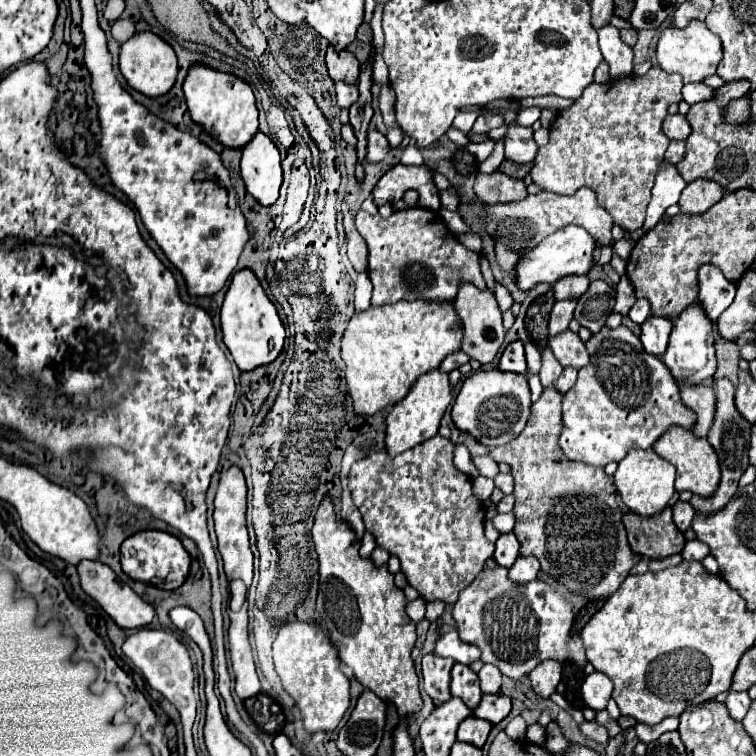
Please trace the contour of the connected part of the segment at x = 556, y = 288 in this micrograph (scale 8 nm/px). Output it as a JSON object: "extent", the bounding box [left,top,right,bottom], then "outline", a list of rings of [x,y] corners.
{"extent":[553,276,589,300],"outline":[[[565,276],[559,278],[553,284],[553,296],[557,300],[565,300],[565,298],[579,298],[589,286],[589,278],[587,276]]]}

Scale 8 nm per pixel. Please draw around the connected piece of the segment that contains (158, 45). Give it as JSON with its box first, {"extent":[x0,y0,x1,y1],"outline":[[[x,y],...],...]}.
{"extent":[119,32,177,96],"outline":[[[137,32],[133,38],[121,44],[119,70],[127,84],[145,96],[161,96],[171,90],[177,78],[177,56],[175,50],[153,32]]]}

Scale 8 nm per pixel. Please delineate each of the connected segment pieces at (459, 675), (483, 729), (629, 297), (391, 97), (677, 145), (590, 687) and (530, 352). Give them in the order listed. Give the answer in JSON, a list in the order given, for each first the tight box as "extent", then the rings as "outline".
[{"extent":[451,664,481,710],"outline":[[[455,664],[451,670],[451,694],[461,698],[469,710],[475,710],[481,702],[481,688],[479,688],[479,678],[475,672],[471,672],[469,666],[465,664]]]},{"extent":[457,716,491,746],"outline":[[[467,716],[457,730],[457,740],[461,742],[469,742],[473,746],[483,746],[487,736],[491,732],[491,724],[487,720],[481,720],[477,716]]]},{"extent":[613,275,635,316],"outline":[[[623,275],[621,276],[615,290],[615,304],[613,312],[620,313],[622,316],[627,316],[635,302],[635,290],[627,275]]]},{"extent":[379,84,397,130],"outline":[[[385,84],[381,88],[381,96],[379,96],[379,108],[383,112],[383,122],[387,126],[387,130],[395,128],[397,126],[397,120],[395,120],[395,94],[393,94],[393,88],[389,84]]]},{"extent":[665,140,685,165],"outline":[[[671,140],[665,152],[665,160],[673,165],[679,163],[685,155],[685,142]]]},{"extent":[581,672,613,710],"outline":[[[601,672],[587,674],[581,684],[583,702],[593,710],[603,710],[607,706],[609,698],[611,698],[611,690],[613,690],[613,684],[611,684],[609,676],[605,676]]]},{"extent":[523,336,541,374],"outline":[[[529,336],[523,338],[523,344],[525,344],[525,354],[527,354],[529,374],[539,374],[539,370],[541,370],[541,350],[531,342]]]}]

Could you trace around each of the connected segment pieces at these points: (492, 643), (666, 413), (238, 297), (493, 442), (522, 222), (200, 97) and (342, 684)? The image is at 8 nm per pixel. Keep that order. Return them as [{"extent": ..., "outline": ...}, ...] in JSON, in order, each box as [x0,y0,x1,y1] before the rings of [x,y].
[{"extent":[453,566,585,680],"outline":[[[497,566],[493,570],[481,570],[479,576],[459,594],[459,600],[453,608],[453,618],[457,622],[457,630],[461,634],[461,640],[475,644],[481,648],[481,660],[495,664],[505,676],[519,680],[527,676],[539,662],[553,658],[553,660],[573,660],[581,668],[585,666],[585,650],[583,642],[577,636],[571,636],[571,626],[575,620],[573,608],[569,602],[565,602],[555,590],[551,590],[547,584],[533,580],[529,584],[515,584],[509,582],[507,570]]]},{"extent":[559,326,695,468],"outline":[[[619,326],[615,330],[603,328],[599,334],[593,334],[585,342],[585,346],[589,350],[591,362],[579,370],[575,386],[567,394],[563,394],[565,426],[559,438],[559,446],[569,460],[605,468],[613,460],[623,460],[633,448],[651,448],[653,442],[673,424],[687,430],[693,428],[695,412],[683,404],[677,382],[669,374],[669,368],[657,356],[647,354],[641,340],[627,326]]]},{"extent":[221,268,285,370],"outline":[[[249,268],[235,272],[231,278],[229,290],[221,306],[221,330],[223,330],[223,342],[227,344],[239,370],[253,370],[257,366],[269,364],[277,358],[277,354],[283,348],[285,328],[279,320],[273,302],[267,298],[257,276]]]},{"extent":[451,368,531,446],"outline":[[[499,368],[477,370],[471,376],[467,376],[463,380],[463,386],[461,386],[461,390],[455,398],[453,408],[451,408],[451,418],[453,418],[455,426],[459,430],[465,430],[465,432],[473,434],[485,446],[503,446],[509,440],[513,440],[515,436],[519,436],[521,430],[525,428],[529,416],[531,416],[531,392],[529,392],[527,376],[525,374],[515,374],[515,372],[503,372]]]},{"extent":[441,186,613,276],"outline":[[[451,186],[449,190],[441,190],[441,208],[451,210],[451,212],[459,212],[461,208],[473,208],[479,206],[485,212],[485,232],[495,240],[495,256],[497,256],[497,264],[499,268],[509,274],[515,276],[517,270],[517,262],[529,252],[533,250],[543,238],[547,238],[549,234],[553,234],[555,230],[567,226],[567,224],[577,224],[583,226],[593,238],[597,238],[599,246],[603,244],[611,244],[611,226],[613,220],[609,218],[609,214],[603,210],[603,206],[597,204],[593,190],[589,188],[579,188],[575,194],[571,196],[557,196],[553,192],[541,190],[537,194],[529,194],[523,200],[515,200],[515,202],[495,202],[495,204],[485,204],[485,202],[465,202],[463,194],[459,194],[461,190],[457,186]]]},{"extent":[183,64,259,148],"outline":[[[193,64],[187,70],[183,92],[191,118],[197,124],[201,124],[207,132],[215,130],[217,138],[229,148],[243,148],[245,142],[249,142],[249,138],[253,138],[253,134],[259,130],[255,96],[251,86],[243,78],[235,74],[219,72],[205,64]]]},{"extent":[273,622,349,734],"outline":[[[289,622],[289,624],[281,626],[281,630],[279,630],[279,634],[273,642],[273,660],[275,660],[275,670],[281,678],[283,688],[297,702],[297,706],[301,710],[305,730],[309,734],[313,734],[313,732],[333,732],[337,728],[337,724],[341,722],[343,714],[349,708],[349,678],[339,670],[337,650],[329,642],[329,636],[315,624]]]}]

